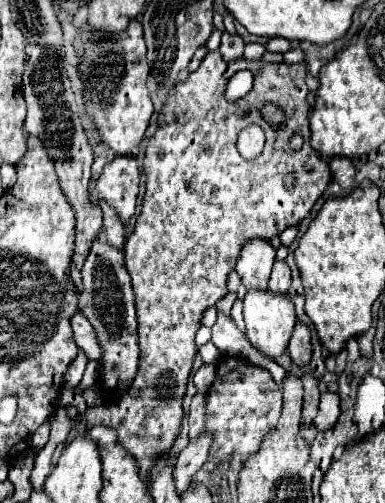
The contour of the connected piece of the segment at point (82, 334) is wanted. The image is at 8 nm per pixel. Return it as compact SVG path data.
M80 311L72 317L72 331L74 331L74 339L76 339L78 347L88 355L88 359L100 361L102 359L102 347L98 343L98 337L94 335L94 327L90 325L90 321Z

